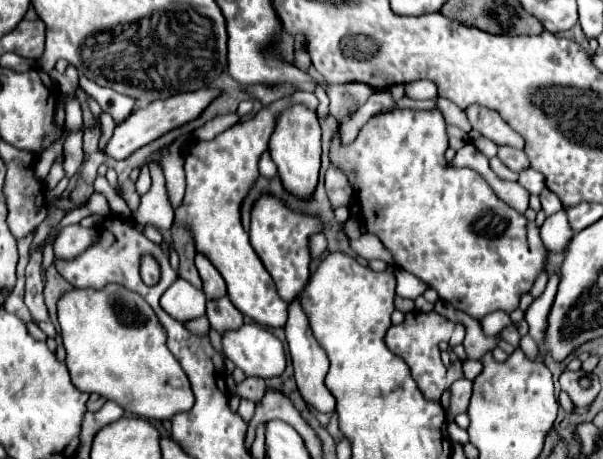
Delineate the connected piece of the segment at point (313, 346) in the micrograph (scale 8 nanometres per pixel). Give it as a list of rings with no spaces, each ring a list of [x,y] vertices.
[[[291,301],[289,303],[289,319],[285,325],[285,335],[287,335],[287,343],[289,343],[289,353],[291,353],[291,361],[293,361],[293,369],[295,369],[295,381],[297,381],[297,389],[303,395],[305,403],[313,409],[317,409],[319,413],[327,413],[327,411],[335,411],[335,397],[329,393],[329,389],[325,387],[323,379],[327,375],[329,369],[329,361],[327,355],[323,353],[323,349],[319,347],[319,343],[315,341],[309,325],[307,325],[307,317],[299,305],[299,301]]]

